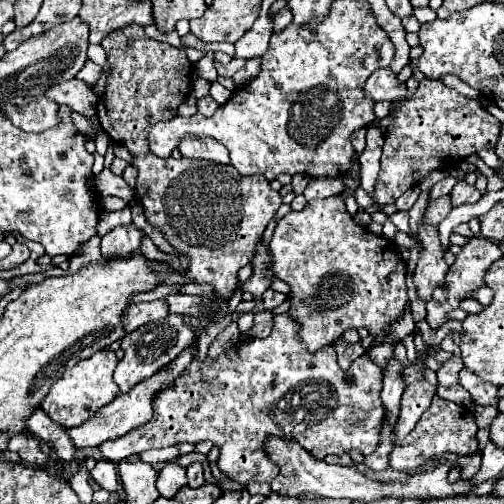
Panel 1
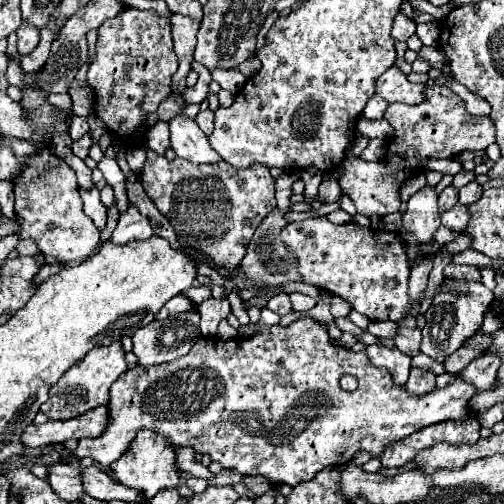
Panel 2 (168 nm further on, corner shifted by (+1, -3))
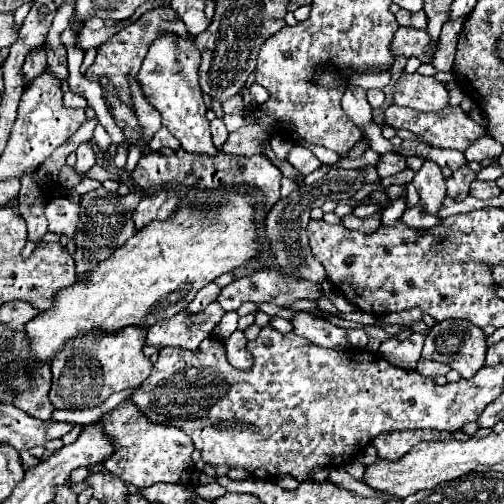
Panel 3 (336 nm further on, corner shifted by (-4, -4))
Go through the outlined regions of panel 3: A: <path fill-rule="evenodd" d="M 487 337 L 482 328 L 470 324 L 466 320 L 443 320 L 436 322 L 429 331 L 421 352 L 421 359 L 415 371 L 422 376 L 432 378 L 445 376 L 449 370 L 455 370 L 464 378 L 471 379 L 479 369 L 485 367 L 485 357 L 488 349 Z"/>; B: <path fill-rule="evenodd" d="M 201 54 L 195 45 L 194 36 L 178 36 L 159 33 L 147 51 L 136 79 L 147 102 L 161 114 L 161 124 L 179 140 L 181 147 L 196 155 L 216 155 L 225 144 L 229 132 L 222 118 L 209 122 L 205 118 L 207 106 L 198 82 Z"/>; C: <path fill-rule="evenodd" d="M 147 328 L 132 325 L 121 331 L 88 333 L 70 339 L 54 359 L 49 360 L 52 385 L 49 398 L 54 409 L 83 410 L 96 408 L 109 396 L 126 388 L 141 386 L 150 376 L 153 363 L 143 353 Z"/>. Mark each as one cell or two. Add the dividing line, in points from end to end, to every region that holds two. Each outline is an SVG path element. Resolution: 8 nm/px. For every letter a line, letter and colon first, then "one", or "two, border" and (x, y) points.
A: two, border (421, 357), (441, 361), (446, 363), (451, 369)
B: two, border (210, 122), (211, 141), (218, 148)
C: one

